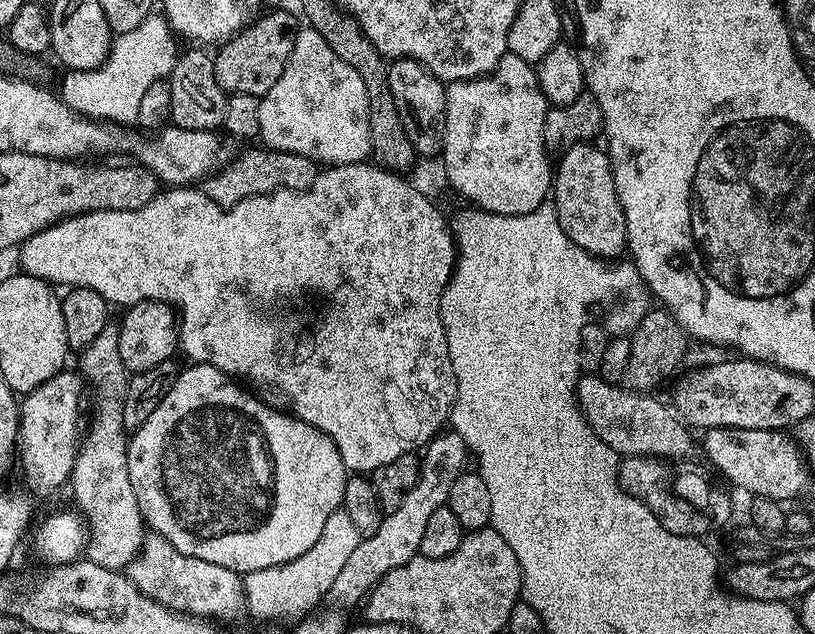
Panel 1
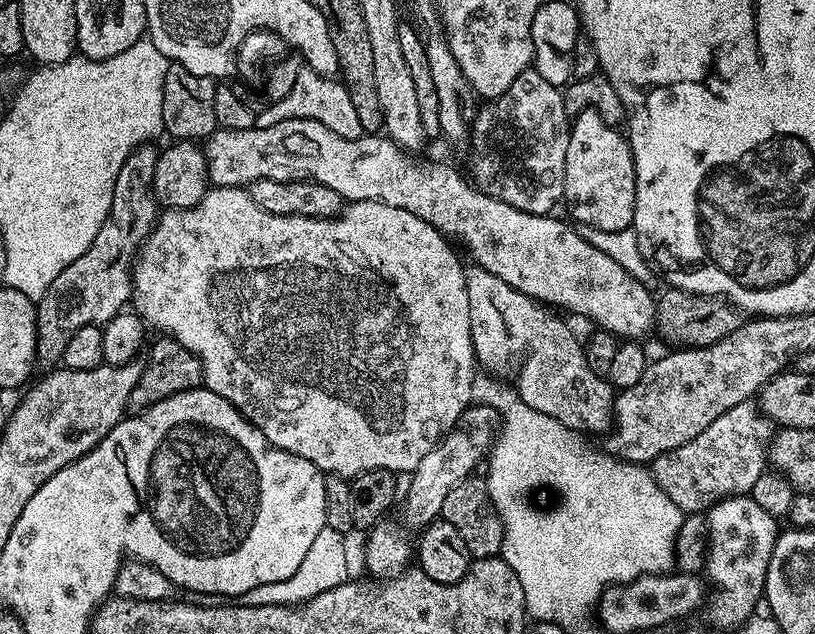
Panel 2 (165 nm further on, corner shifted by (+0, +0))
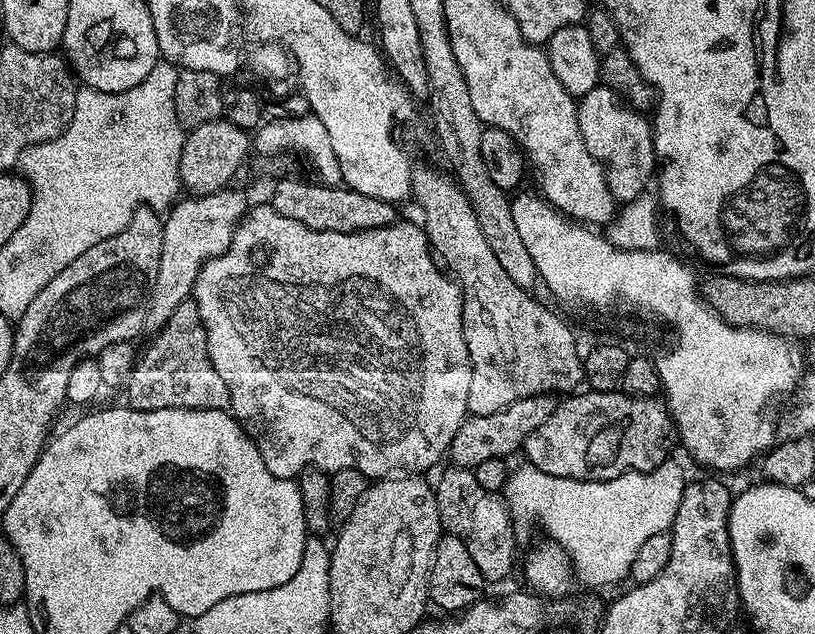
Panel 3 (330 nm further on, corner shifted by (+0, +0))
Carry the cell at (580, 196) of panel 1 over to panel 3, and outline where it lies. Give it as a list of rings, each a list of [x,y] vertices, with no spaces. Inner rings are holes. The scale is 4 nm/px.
[[[598,86],[590,90],[590,94],[579,97],[576,113],[578,114],[578,130],[582,130],[582,142],[586,142],[586,150],[598,163],[606,166],[610,194],[617,202],[627,202],[638,198],[649,187],[648,179],[653,179],[657,171],[656,151],[652,137],[652,125],[645,113],[637,112],[610,88]]]

